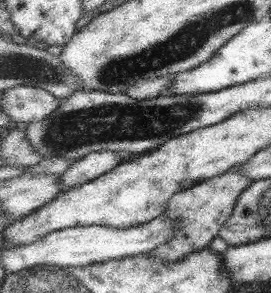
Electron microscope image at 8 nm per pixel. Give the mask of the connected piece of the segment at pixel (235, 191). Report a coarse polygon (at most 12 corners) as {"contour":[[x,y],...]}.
{"contour":[[240,168],[178,193],[171,238],[147,256],[180,263],[210,247],[255,179]]}

